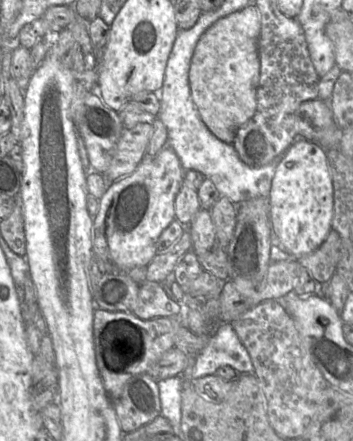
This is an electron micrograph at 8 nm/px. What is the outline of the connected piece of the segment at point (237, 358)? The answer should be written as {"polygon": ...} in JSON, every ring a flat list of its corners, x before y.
{"polygon":[[223,323,198,353,191,376,197,379,215,375,224,365,233,367,239,374,254,373,251,357,231,323]]}

